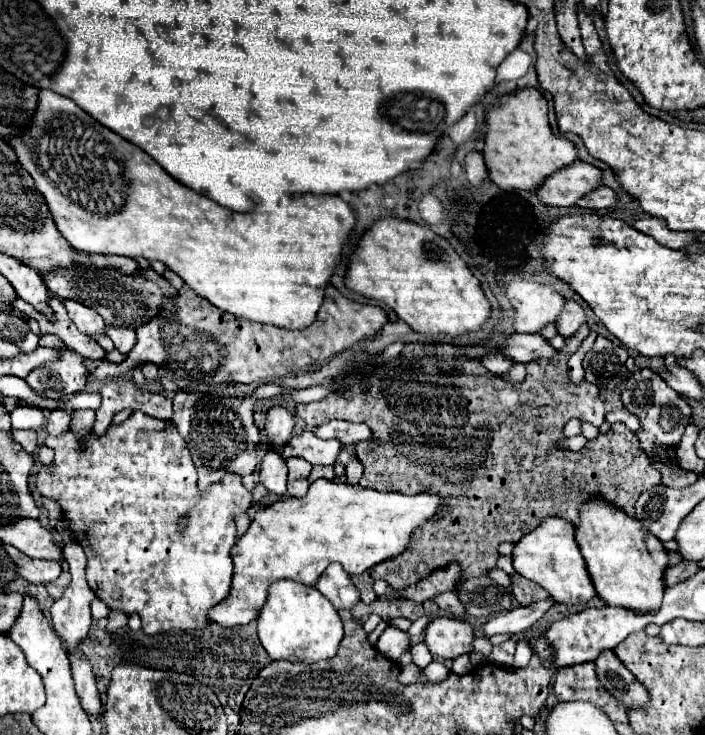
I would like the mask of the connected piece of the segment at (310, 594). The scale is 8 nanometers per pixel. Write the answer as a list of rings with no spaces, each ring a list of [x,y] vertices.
[[[279,580],[269,586],[267,602],[257,618],[259,640],[273,660],[317,662],[337,654],[343,638],[343,626],[333,604],[315,588],[295,580]]]

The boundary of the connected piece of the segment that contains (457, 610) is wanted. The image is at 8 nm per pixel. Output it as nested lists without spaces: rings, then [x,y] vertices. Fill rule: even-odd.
[[[443,592],[443,594],[437,594],[433,598],[433,602],[439,606],[439,610],[447,612],[447,614],[457,614],[457,616],[463,616],[465,614],[465,608],[461,606],[459,598],[455,596],[455,592]]]

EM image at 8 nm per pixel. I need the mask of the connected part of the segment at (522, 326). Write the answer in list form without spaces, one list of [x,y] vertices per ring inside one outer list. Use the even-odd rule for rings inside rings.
[[[515,278],[507,284],[505,296],[509,298],[515,310],[513,320],[515,332],[527,334],[539,332],[543,326],[551,324],[565,304],[565,298],[555,290],[551,290],[549,286],[521,278]]]

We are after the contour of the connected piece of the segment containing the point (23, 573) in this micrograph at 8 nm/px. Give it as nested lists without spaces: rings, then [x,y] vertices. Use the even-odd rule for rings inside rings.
[[[5,546],[5,550],[11,556],[13,564],[17,566],[15,574],[33,582],[33,584],[47,584],[61,574],[61,566],[55,560],[29,558],[29,556],[23,556],[17,548],[11,548],[11,546]]]

